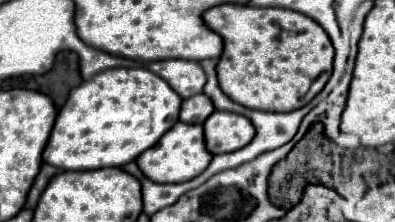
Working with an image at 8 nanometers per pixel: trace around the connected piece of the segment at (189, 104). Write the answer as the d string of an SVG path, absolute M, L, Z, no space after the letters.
M200 93L200 95L188 97L188 99L182 101L180 121L182 123L198 123L198 125L202 125L212 111L214 111L212 101L204 93Z

